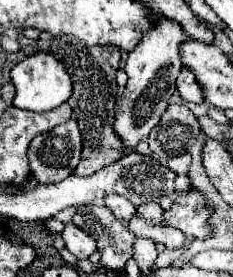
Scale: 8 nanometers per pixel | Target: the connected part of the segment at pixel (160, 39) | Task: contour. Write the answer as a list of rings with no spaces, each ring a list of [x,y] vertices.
[[[162,17],[152,27],[152,31],[144,35],[142,43],[138,43],[138,47],[128,53],[128,61],[124,67],[128,83],[122,97],[116,101],[116,121],[114,121],[114,131],[118,131],[118,137],[122,137],[126,155],[136,151],[136,145],[150,135],[152,127],[160,121],[160,115],[168,107],[168,99],[176,91],[176,77],[182,69],[178,47],[184,39],[188,37],[184,35],[182,27],[176,21]]]

